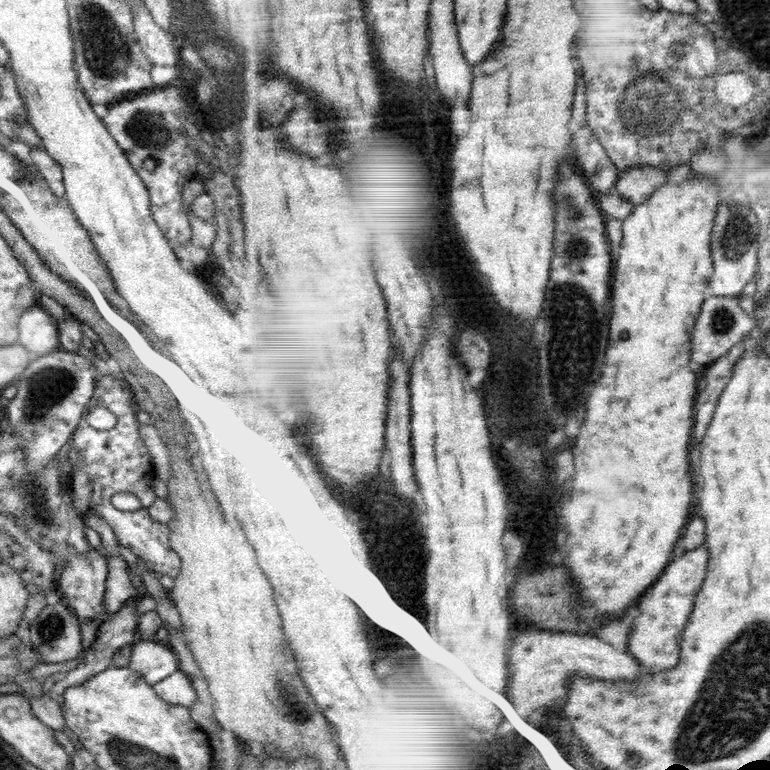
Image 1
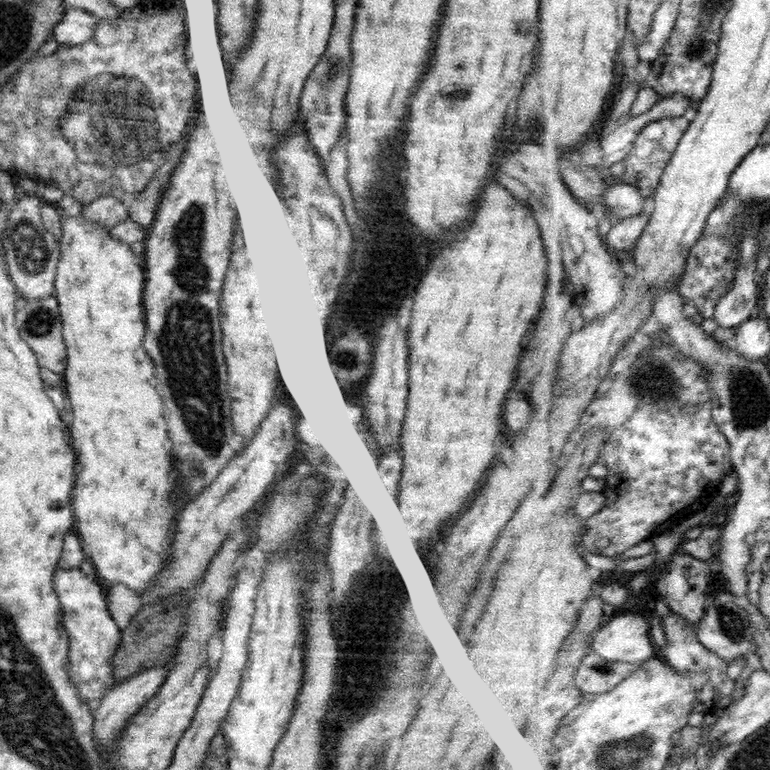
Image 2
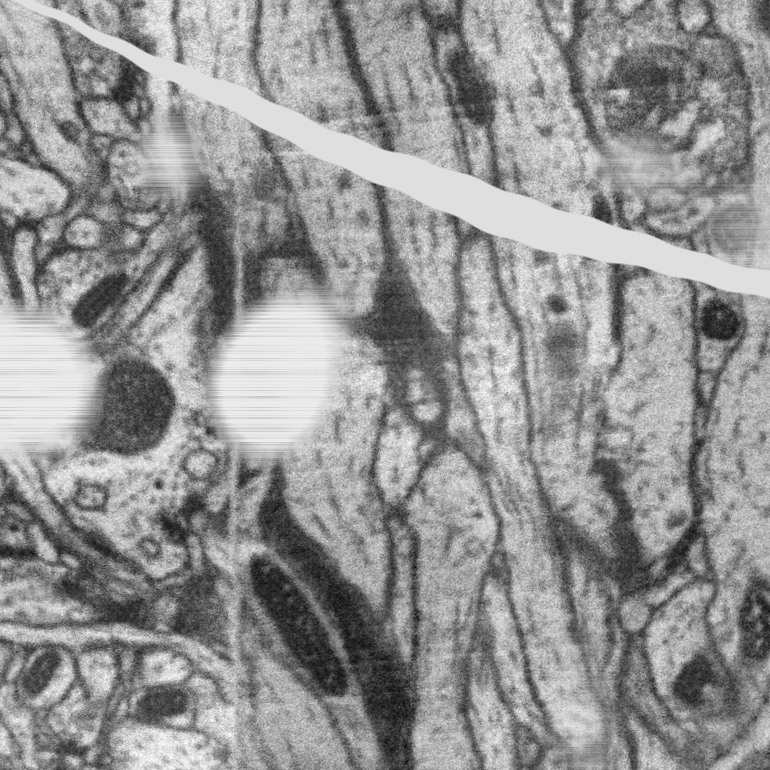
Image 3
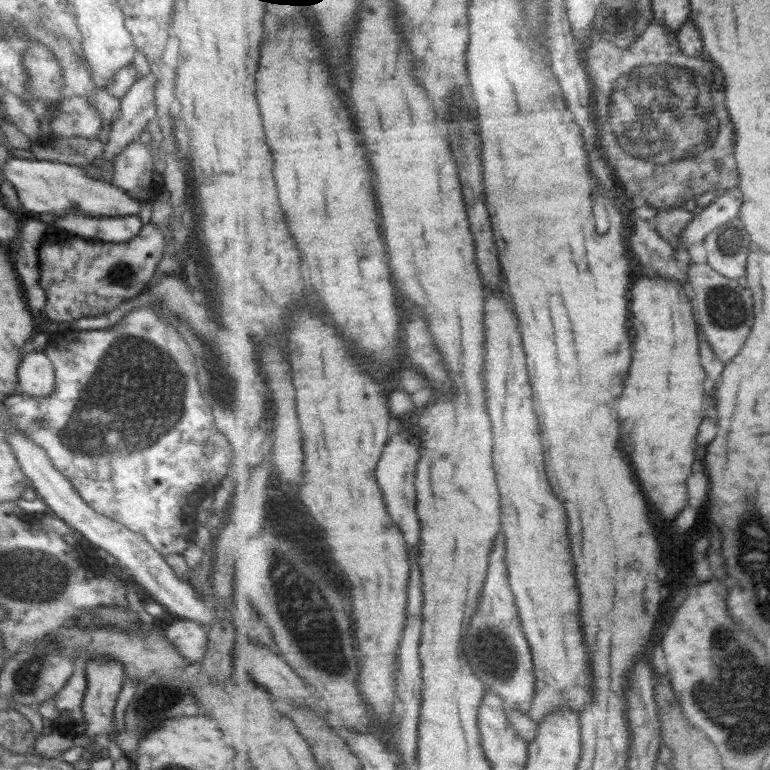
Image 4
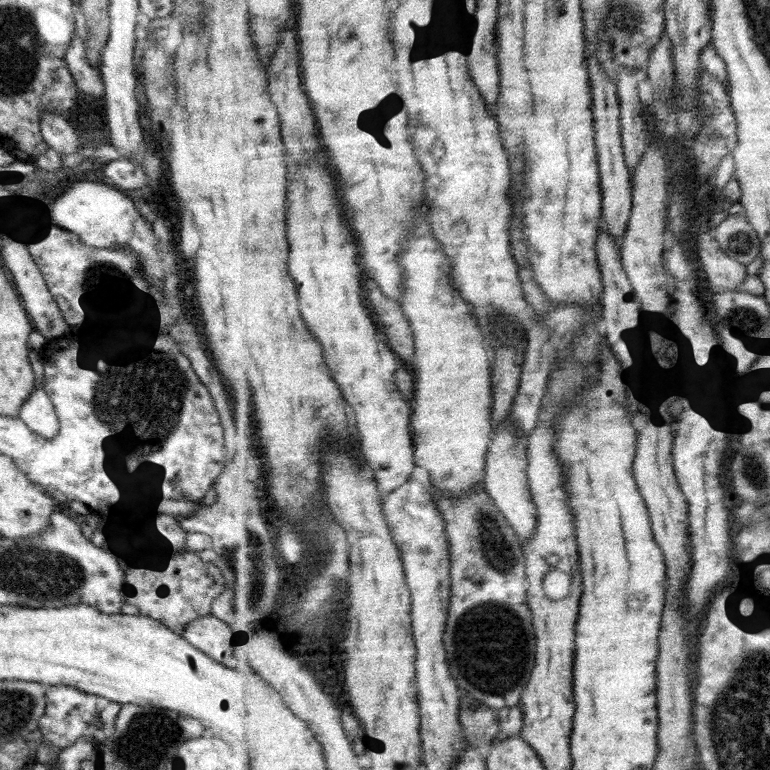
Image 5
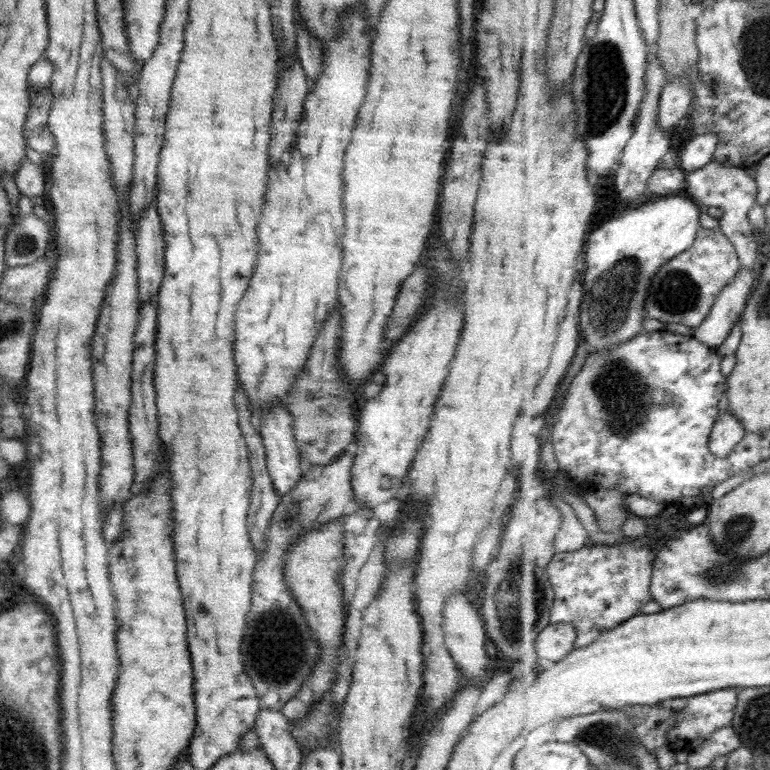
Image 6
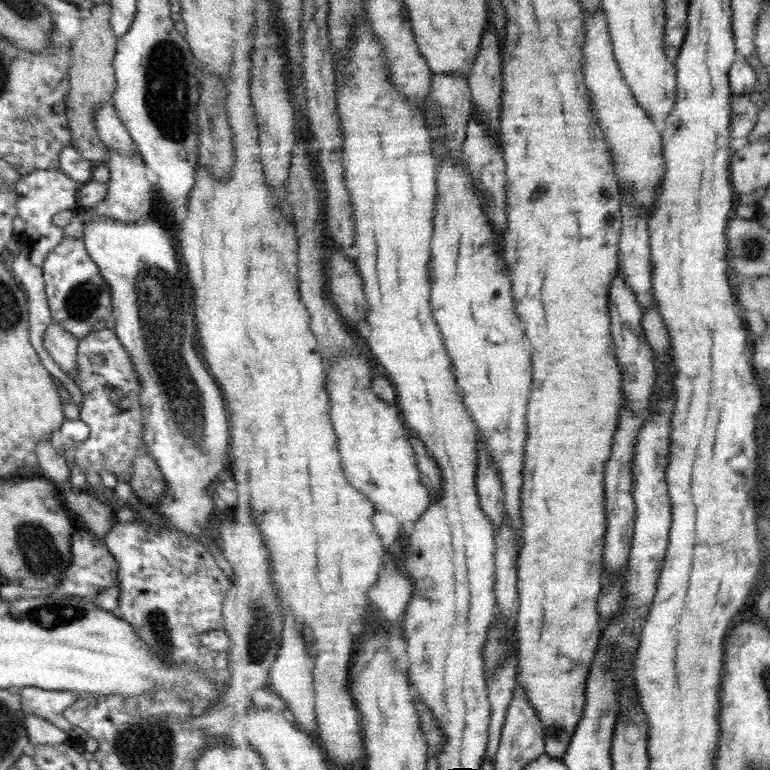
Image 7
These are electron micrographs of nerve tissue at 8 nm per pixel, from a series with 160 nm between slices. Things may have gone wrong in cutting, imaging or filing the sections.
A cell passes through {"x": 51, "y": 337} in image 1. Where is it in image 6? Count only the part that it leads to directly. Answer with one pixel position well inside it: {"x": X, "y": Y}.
{"x": 727, "y": 432}

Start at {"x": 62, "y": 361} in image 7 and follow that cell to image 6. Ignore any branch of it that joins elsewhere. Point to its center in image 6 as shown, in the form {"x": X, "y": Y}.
{"x": 728, "y": 305}

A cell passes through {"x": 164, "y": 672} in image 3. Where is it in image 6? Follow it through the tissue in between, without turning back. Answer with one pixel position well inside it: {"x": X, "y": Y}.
{"x": 556, "y": 642}

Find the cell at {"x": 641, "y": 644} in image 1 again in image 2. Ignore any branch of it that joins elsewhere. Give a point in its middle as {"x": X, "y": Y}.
{"x": 91, "y": 639}

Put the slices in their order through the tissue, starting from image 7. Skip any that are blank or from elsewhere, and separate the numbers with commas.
7, 6, 5, 4, 3, 2, 1

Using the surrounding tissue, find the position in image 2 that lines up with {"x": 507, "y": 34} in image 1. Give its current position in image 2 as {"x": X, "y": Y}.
{"x": 278, "y": 37}

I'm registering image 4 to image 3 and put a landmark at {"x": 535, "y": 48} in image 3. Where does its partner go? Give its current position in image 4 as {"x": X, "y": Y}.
{"x": 529, "y": 64}

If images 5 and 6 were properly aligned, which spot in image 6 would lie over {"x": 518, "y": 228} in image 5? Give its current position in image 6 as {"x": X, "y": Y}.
{"x": 251, "y": 228}

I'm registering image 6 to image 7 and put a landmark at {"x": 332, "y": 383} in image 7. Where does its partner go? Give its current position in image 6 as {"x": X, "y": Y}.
{"x": 437, "y": 383}

